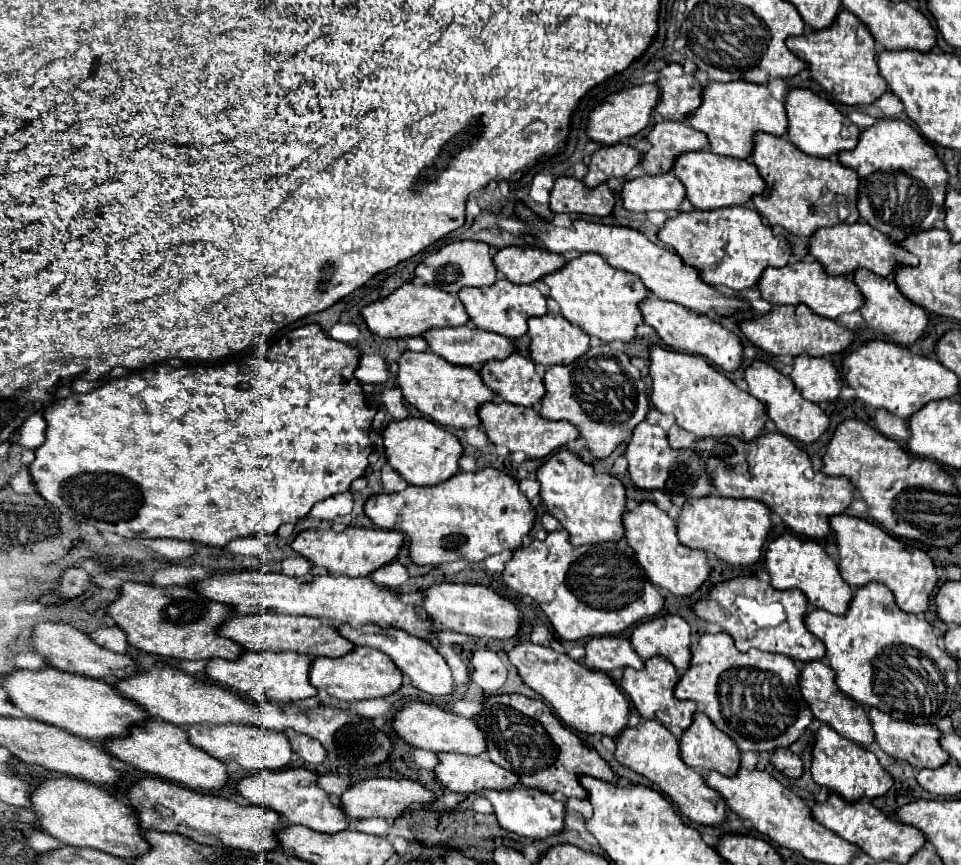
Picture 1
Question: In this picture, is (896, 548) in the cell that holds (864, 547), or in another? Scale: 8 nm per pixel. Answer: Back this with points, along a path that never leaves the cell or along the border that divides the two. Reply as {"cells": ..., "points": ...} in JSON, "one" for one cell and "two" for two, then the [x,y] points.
{"cells":"one","points":[[879,555]]}

